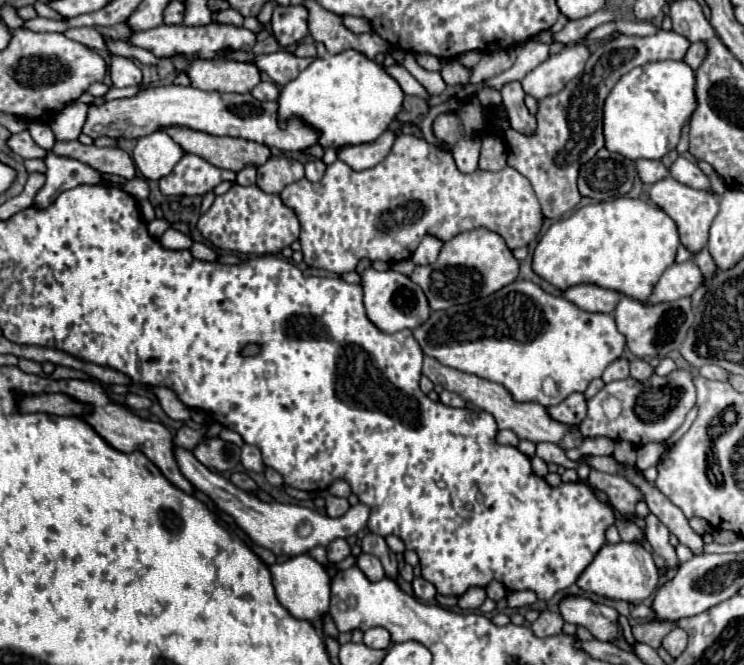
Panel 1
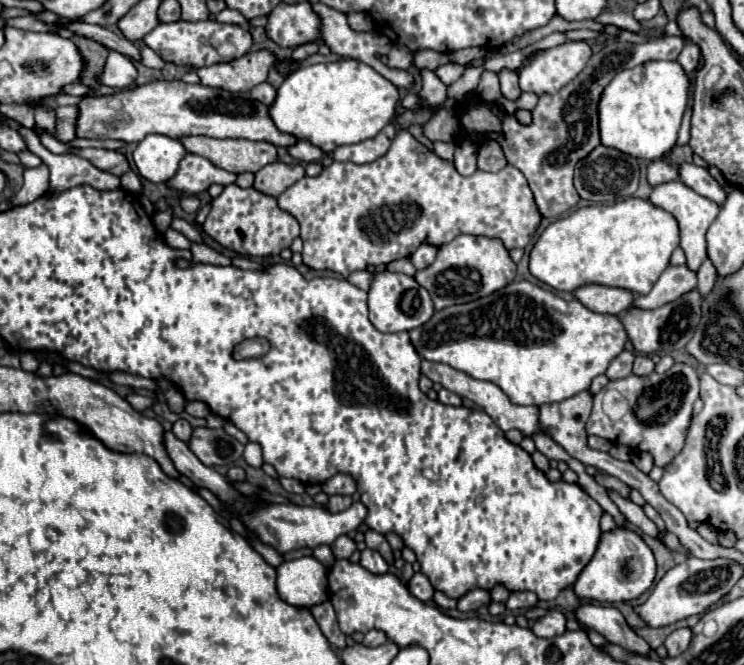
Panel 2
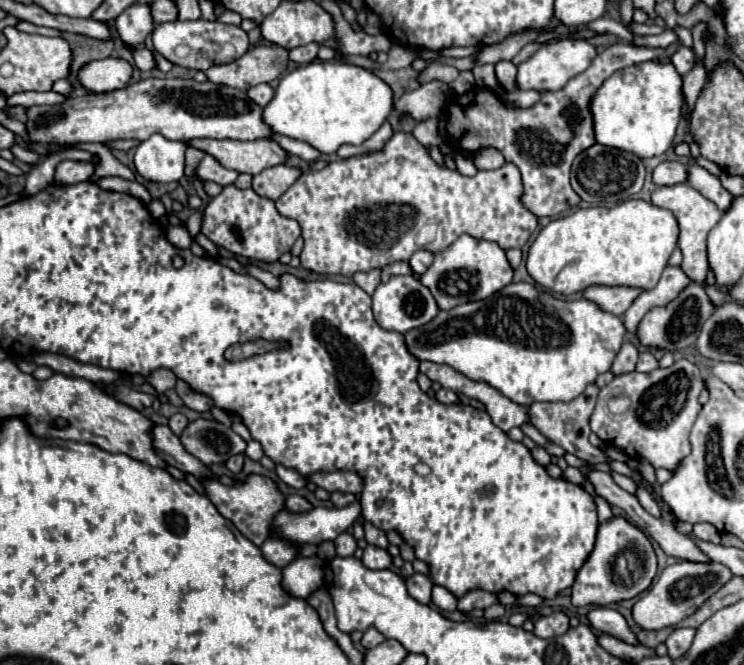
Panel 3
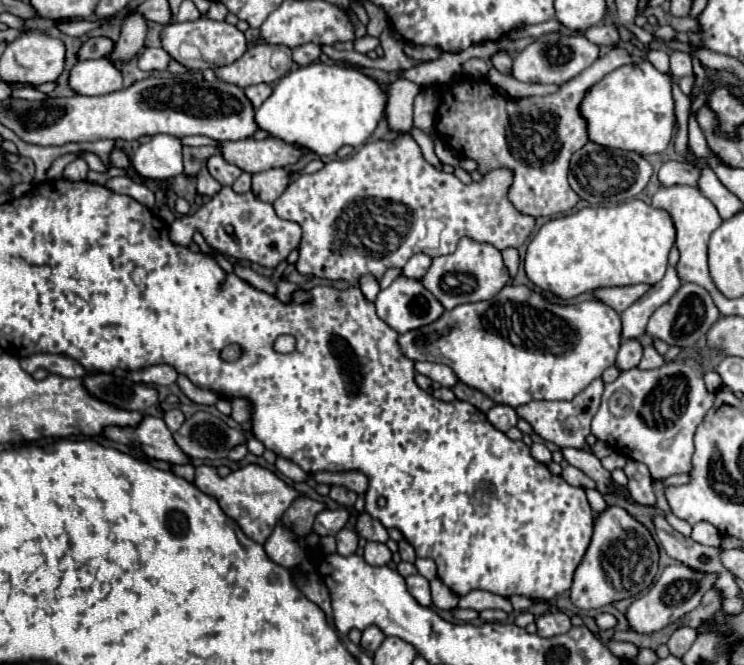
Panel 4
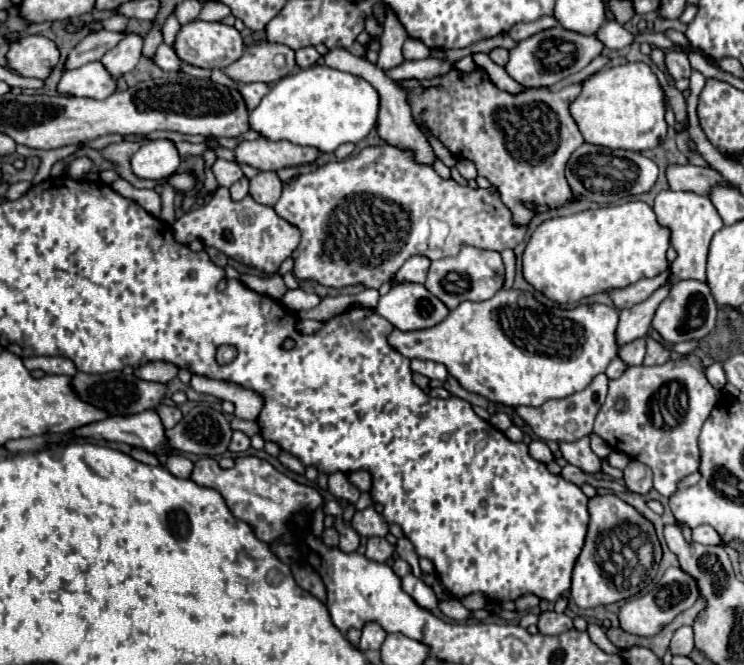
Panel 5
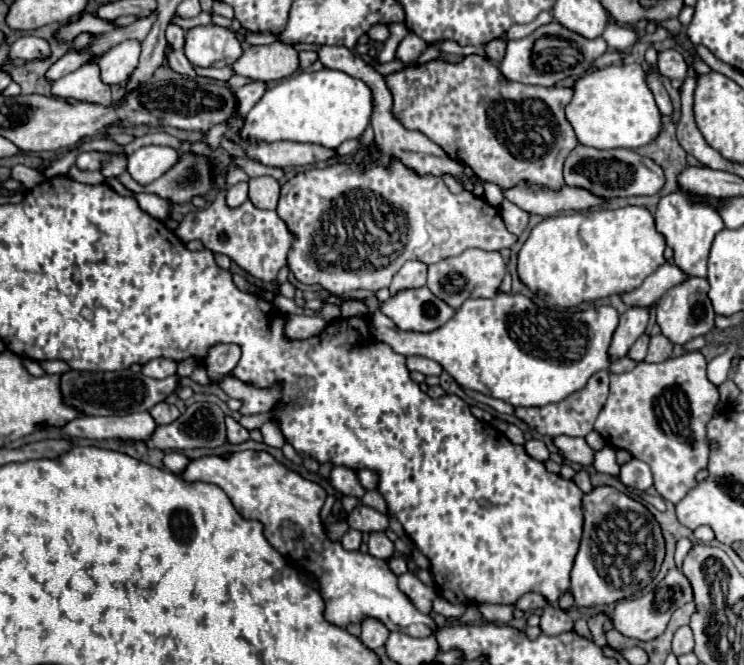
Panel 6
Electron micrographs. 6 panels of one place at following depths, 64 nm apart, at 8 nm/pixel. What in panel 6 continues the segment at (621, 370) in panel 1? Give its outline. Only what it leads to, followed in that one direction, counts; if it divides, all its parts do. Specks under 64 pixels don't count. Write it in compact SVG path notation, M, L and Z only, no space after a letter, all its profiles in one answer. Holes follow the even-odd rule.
M644 334L644 336L640 336L632 346L630 346L630 350L628 350L628 358L632 358L632 360L636 360L636 362L642 362L644 360L644 356L646 356L646 350L648 350L648 340L650 340L650 336L648 334Z

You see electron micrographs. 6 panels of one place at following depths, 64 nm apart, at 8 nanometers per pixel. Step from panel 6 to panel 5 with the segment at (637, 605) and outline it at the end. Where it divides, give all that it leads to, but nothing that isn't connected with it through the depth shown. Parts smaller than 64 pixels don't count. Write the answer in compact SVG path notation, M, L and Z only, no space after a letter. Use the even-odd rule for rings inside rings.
M668 568L654 590L650 590L642 598L634 598L634 600L626 602L620 608L620 614L618 614L620 626L626 632L636 634L636 636L654 636L666 624L670 624L680 612L688 610L698 598L700 598L700 590L698 590L696 580L692 580L692 576L688 576L682 568Z

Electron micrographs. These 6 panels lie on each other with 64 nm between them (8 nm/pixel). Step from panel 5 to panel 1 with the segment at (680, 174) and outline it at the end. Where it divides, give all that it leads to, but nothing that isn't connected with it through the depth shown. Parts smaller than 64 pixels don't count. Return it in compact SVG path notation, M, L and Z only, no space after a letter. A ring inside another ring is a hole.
M636 160L636 174L642 180L642 184L654 184L668 176L668 168L660 160Z

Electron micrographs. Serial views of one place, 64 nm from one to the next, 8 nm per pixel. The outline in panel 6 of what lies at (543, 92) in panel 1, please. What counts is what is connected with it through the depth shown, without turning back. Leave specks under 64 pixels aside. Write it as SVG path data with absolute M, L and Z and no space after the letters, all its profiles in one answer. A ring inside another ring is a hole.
M550 22L540 26L536 32L522 40L510 40L506 48L506 56L500 64L506 80L520 84L538 84L538 86L554 86L568 76L582 76L590 62L606 52L606 42L602 38L588 40L558 22Z

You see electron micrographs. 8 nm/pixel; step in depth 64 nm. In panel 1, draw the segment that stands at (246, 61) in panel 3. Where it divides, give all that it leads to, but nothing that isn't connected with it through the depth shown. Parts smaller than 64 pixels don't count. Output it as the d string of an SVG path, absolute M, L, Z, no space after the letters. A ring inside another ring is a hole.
M194 58L186 68L194 88L208 92L250 92L260 82L260 70L234 60Z

